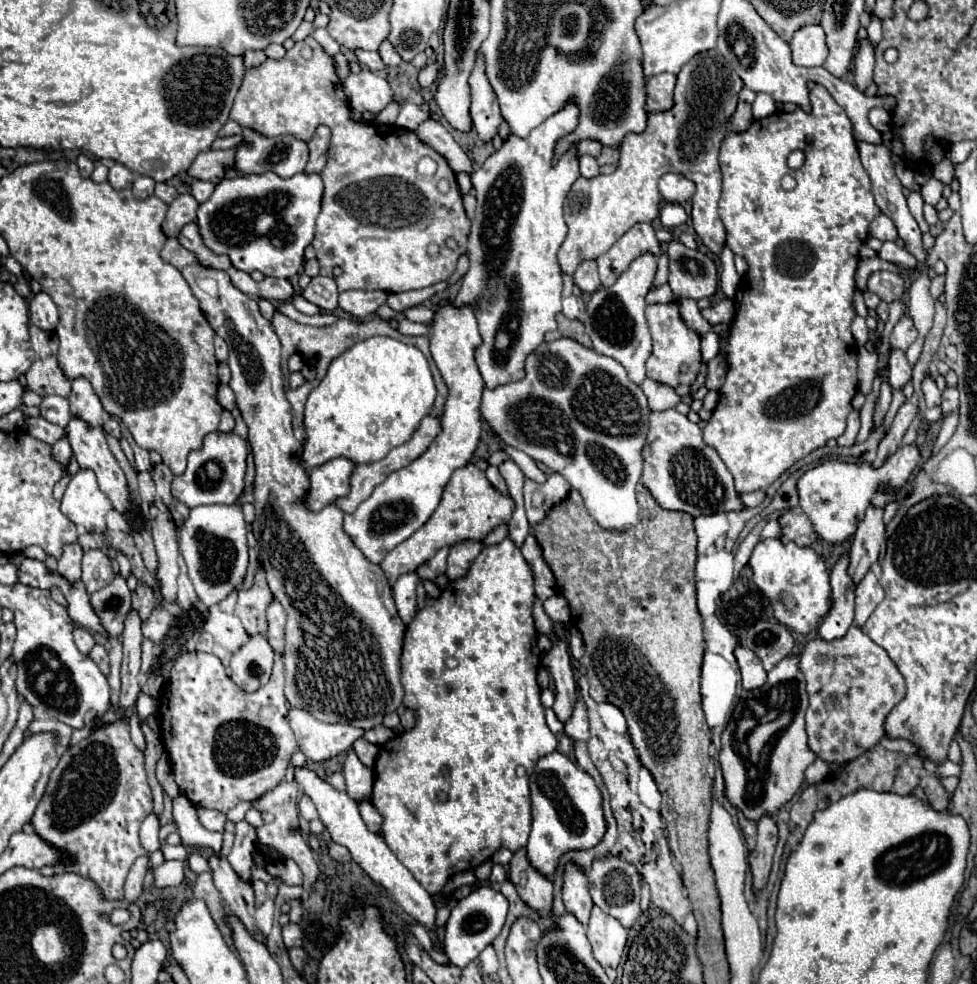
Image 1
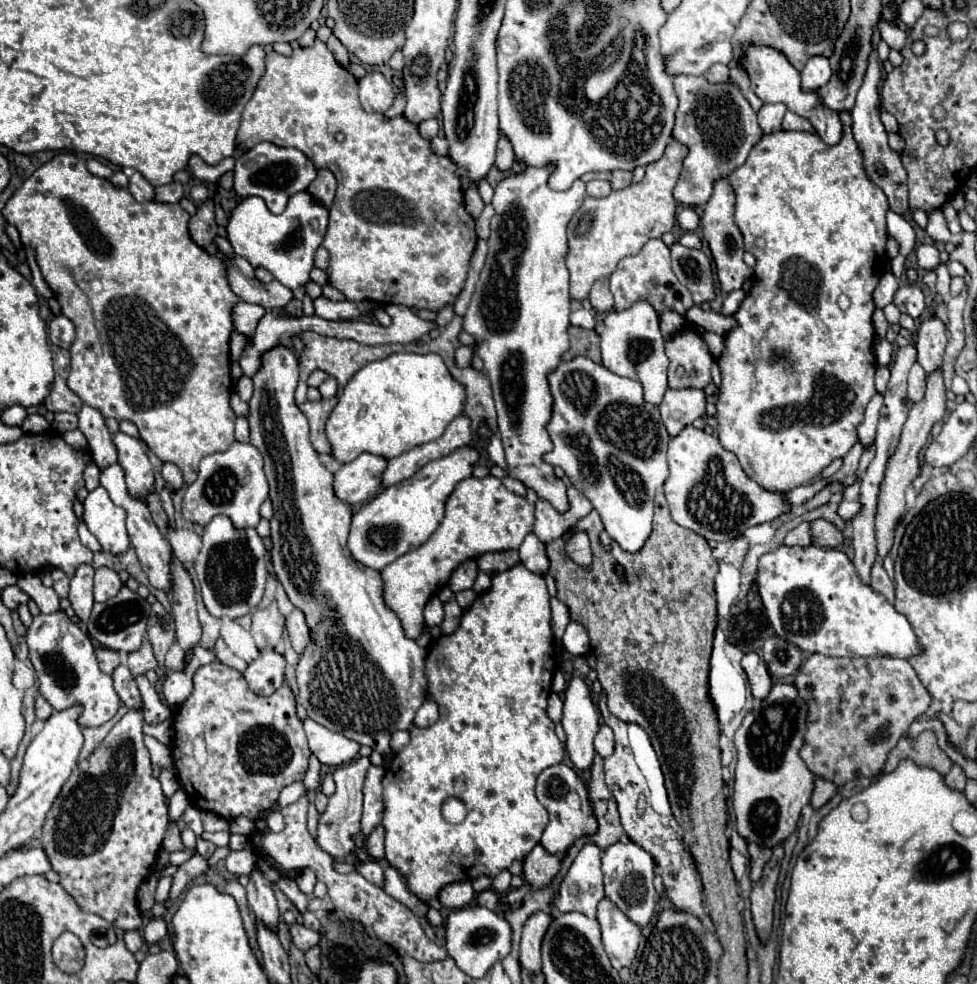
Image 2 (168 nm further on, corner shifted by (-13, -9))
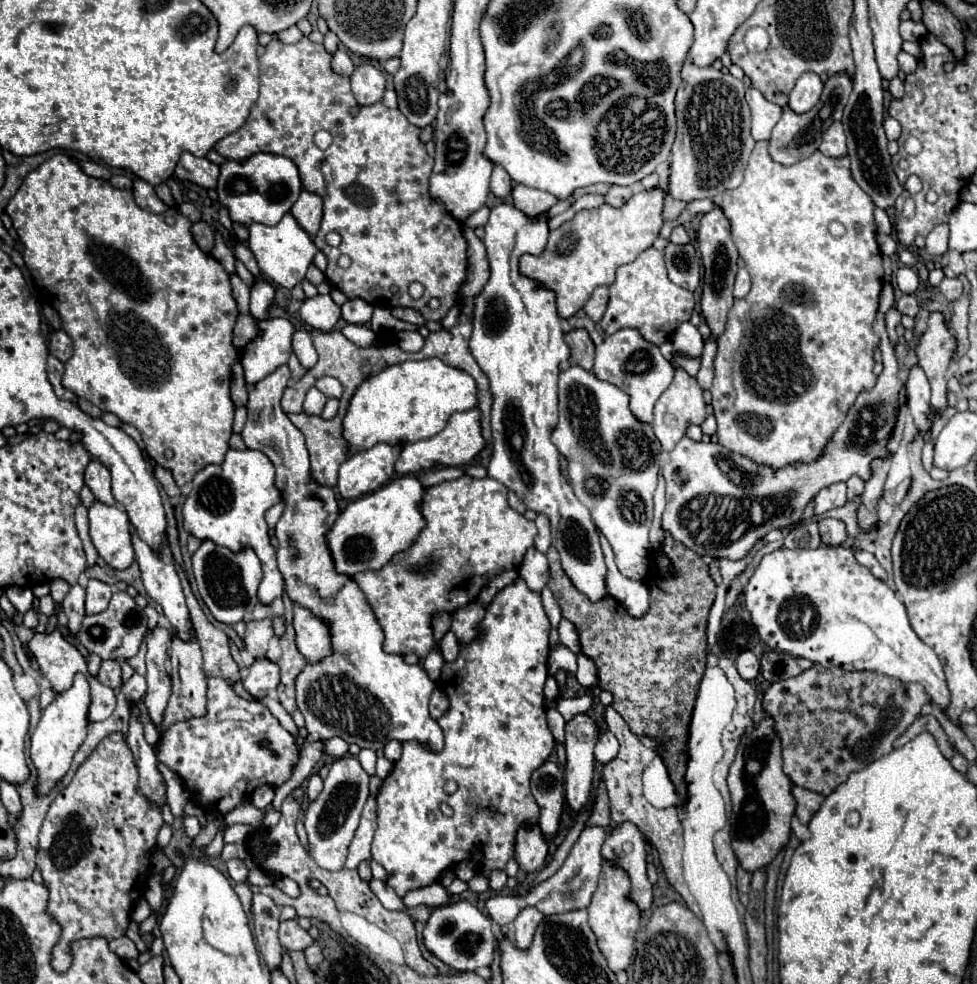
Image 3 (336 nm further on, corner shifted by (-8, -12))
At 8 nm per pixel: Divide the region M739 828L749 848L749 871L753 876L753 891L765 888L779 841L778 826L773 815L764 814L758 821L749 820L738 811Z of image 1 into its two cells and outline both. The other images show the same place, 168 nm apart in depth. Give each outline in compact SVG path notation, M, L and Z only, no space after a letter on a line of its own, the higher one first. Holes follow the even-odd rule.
M738 811L737 817L737 824L743 833L743 837L745 837L747 848L751 851L755 848L757 841L757 821L749 820L742 811Z
M764 814L757 821L757 841L749 851L749 871L753 876L753 891L765 888L779 841L778 826L773 815Z

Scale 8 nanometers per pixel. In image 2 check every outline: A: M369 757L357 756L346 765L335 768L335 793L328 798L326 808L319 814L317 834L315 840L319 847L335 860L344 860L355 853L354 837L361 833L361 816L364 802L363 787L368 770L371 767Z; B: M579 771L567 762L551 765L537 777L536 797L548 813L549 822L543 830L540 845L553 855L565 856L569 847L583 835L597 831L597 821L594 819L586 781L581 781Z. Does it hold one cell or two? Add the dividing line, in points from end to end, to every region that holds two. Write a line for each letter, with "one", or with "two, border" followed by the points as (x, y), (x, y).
A: one
B: one

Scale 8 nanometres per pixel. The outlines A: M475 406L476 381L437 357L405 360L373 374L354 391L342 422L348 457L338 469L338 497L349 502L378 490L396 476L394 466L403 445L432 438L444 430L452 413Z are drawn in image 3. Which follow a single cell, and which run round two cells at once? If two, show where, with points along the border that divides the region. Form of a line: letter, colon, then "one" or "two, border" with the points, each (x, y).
A: two, border (401, 446), (399, 444), (390, 445), (378, 442), (366, 449), (356, 450), (348, 454)

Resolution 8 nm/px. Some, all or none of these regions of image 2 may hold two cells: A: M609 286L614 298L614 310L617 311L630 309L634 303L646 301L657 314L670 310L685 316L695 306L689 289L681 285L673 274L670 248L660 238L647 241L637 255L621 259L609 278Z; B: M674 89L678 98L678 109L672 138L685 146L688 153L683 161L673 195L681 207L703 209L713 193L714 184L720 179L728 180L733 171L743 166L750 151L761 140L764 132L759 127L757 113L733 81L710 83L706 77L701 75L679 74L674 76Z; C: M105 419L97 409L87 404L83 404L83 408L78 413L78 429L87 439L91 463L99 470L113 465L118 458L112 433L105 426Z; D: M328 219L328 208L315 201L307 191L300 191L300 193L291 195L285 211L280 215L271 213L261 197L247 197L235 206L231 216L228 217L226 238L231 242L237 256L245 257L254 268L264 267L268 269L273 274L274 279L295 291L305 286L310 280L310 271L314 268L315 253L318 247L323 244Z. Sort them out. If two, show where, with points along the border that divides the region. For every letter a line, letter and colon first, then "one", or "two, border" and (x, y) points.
A: one
B: one
C: one
D: one

